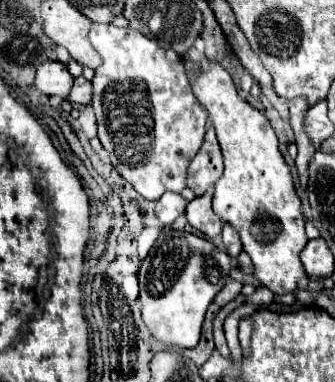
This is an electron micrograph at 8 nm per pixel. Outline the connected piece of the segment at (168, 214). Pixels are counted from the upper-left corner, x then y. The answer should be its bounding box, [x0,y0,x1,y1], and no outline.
[156,192,186,226]

